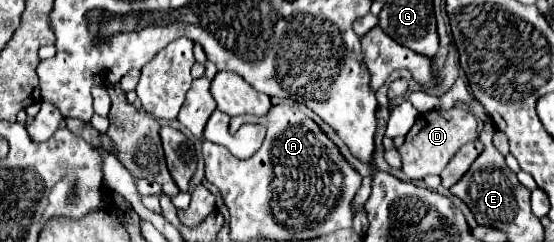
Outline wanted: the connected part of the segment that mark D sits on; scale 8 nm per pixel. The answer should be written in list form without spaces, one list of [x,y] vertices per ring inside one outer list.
[[[459,107],[453,109],[433,109],[417,117],[413,127],[407,133],[405,143],[399,147],[399,155],[403,159],[401,171],[409,179],[425,179],[431,173],[441,173],[447,163],[455,157],[455,153],[469,141],[477,139],[477,119],[473,113],[463,111]]]

